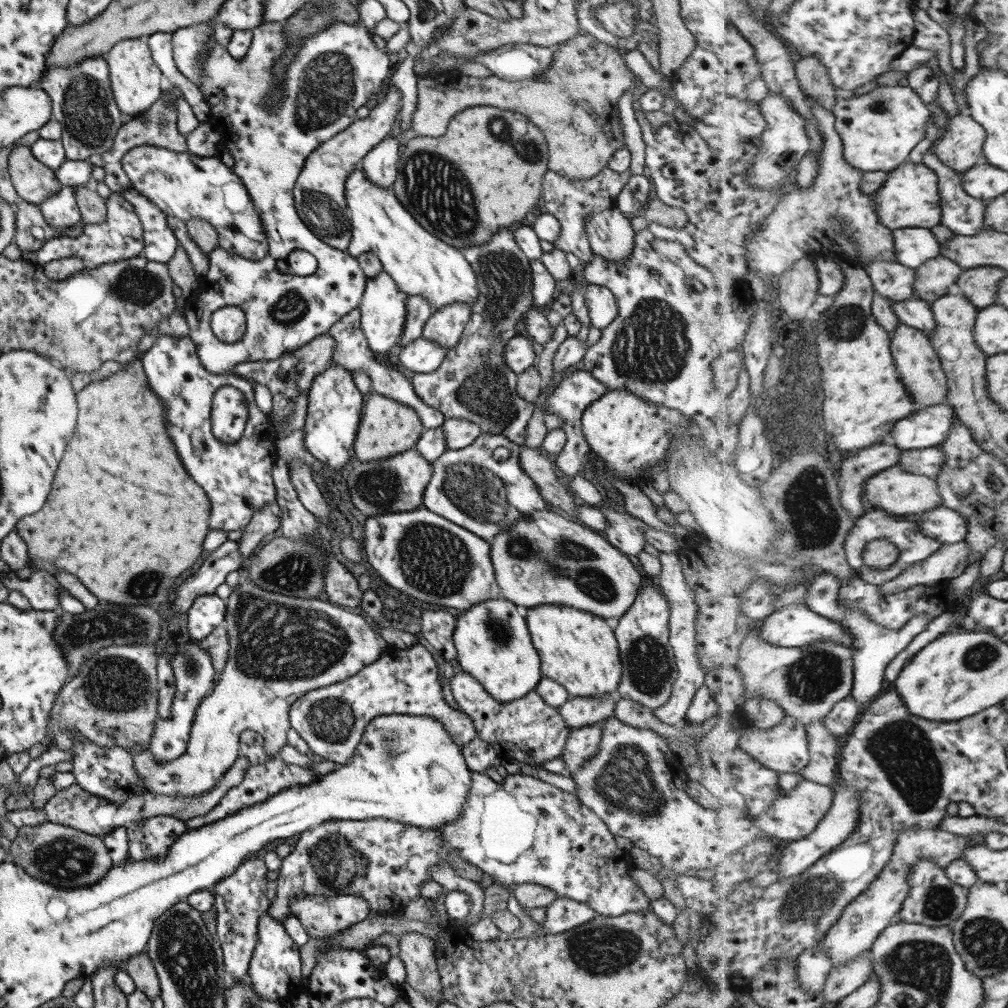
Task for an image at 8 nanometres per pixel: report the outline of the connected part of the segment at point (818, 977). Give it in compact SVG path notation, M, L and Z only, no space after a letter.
M825 939L798 957L799 984L807 993L822 992L833 966L833 960L825 948Z

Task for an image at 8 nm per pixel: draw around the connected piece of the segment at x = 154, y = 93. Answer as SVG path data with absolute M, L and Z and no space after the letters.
M146 39L119 40L102 57L107 64L113 100L124 119L144 112L160 97L161 90L165 85L164 79L161 70L157 68L151 58Z

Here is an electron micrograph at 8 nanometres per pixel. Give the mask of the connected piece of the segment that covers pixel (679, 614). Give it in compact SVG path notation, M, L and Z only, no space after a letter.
M661 552L656 557L661 569L658 575L659 591L663 598L667 600L667 606L669 606L668 640L675 660L676 675L675 680L672 682L669 698L662 706L652 710L652 714L663 725L675 725L684 721L695 691L704 684L705 672L701 669L697 651L695 651L695 599L693 599L693 589L683 585L682 564L679 561L677 552Z

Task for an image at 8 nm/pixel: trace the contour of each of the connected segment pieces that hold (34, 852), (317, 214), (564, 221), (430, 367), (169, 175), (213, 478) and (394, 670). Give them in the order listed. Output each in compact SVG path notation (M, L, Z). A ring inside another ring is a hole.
M47 820L17 829L17 836L13 838L9 848L9 860L23 868L29 876L61 889L91 885L113 866L101 837L90 836Z
M389 80L385 82L383 89L387 90L384 100L370 105L366 118L354 118L349 126L336 132L329 140L323 141L319 147L315 147L315 150L307 155L291 190L295 212L302 224L305 224L318 240L339 251L346 251L352 234L343 196L345 179L351 174L351 170L360 166L363 156L387 136L395 115L401 108L399 101L402 99L402 93L399 88L395 88Z
M607 166L601 168L599 172L595 173L595 176L587 180L569 180L555 172L545 172L545 176L541 180L543 208L545 208L545 212L554 216L560 225L559 237L553 242L553 247L555 245L564 253L573 254L585 263L589 261L593 252L590 250L584 232L583 220L587 218L587 215L591 215L591 211L603 211L607 207L615 206L617 194L627 183L629 175L628 169L623 172L615 172Z
M419 336L400 348L396 363L409 372L433 372L441 365L446 352L447 349L441 348L439 344Z
M139 145L125 152L121 157L121 168L125 176L141 196L145 196L155 208L159 208L166 217L175 216L183 223L198 219L207 222L217 236L217 247L231 255L241 256L253 262L262 262L268 252L266 232L261 226L259 212L251 203L247 189L231 167L225 166L218 156L199 156L188 151L175 152L155 145Z
M180 331L176 337L156 336L152 346L140 354L137 359L141 362L151 392L163 404L163 420L165 420L163 426L165 426L167 438L171 440L177 456L179 456L179 462L183 464L185 472L193 478L193 482L205 492L205 497L209 502L207 530L224 530L225 532L243 530L243 527L249 523L253 512L275 501L271 465L277 458L277 438L267 416L255 404L252 383L235 374L216 375L205 370L196 356L194 344L183 331ZM220 386L232 386L239 390L248 405L248 417L245 421L244 431L239 440L233 444L223 444L211 434L210 404L215 390Z
M423 645L405 649L385 646L379 658L359 669L353 676L305 692L290 706L290 728L306 743L309 755L328 760L335 766L347 763L353 755L364 729L373 718L382 715L427 716L445 730L455 745L463 746L476 738L472 721L463 713L449 708L437 681L437 666Z

